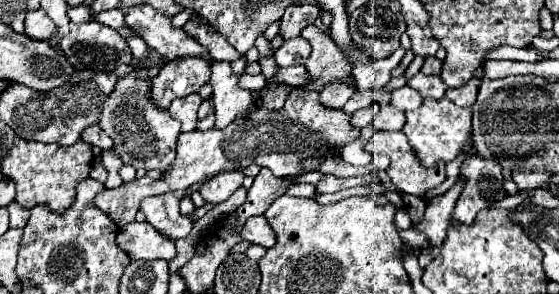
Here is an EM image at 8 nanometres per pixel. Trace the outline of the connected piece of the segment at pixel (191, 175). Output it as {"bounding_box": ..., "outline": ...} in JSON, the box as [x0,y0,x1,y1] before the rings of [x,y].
{"bounding_box":[95,87,365,227],"outline":[[[289,87],[287,101],[281,111],[249,111],[245,117],[229,123],[227,129],[211,129],[211,131],[187,131],[177,139],[177,157],[171,165],[171,171],[161,179],[133,179],[131,183],[123,183],[117,189],[105,189],[97,195],[95,205],[105,211],[119,227],[131,223],[135,213],[139,211],[139,203],[145,197],[161,195],[169,191],[185,191],[195,183],[205,183],[207,177],[215,177],[221,171],[241,171],[251,163],[259,167],[271,169],[275,177],[287,177],[301,171],[299,161],[303,157],[319,157],[323,173],[335,177],[351,177],[363,175],[365,169],[351,167],[341,157],[329,159],[327,151],[333,147],[341,155],[341,147],[355,141],[359,131],[355,131],[349,123],[351,115],[339,109],[327,109],[319,103],[319,93],[307,91],[303,87]]]}

